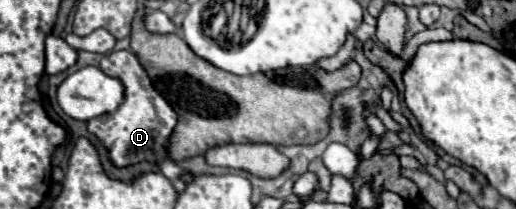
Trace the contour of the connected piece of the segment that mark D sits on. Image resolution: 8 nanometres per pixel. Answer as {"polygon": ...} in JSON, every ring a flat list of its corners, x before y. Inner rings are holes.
{"polygon":[[125,49,125,51,113,51,107,53,101,61,101,69,103,73,107,73,109,77,115,77,123,83,125,87,125,95,123,95,123,103,119,105,119,109,115,113,105,113,101,117,89,119,87,127,89,131,105,143,105,147,109,149,111,161,117,167,125,167,137,161,161,161,167,159,167,141,169,135,177,123,177,113,171,109,171,105,153,89,145,69,139,65,137,57]]}

